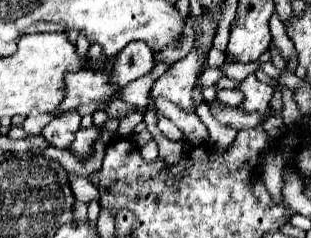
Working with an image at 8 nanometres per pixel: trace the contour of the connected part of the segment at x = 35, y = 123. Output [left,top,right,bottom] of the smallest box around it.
[22,110,54,136]

